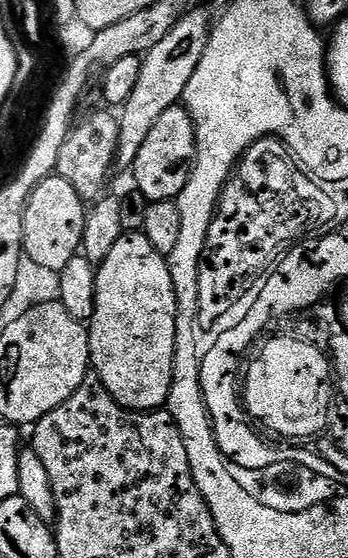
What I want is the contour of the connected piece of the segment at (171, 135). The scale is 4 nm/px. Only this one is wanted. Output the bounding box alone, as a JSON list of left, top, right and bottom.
[132,103,198,202]

